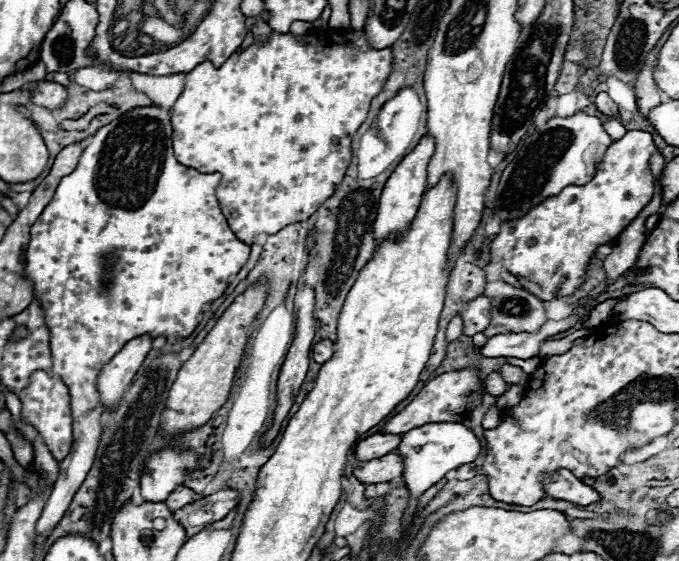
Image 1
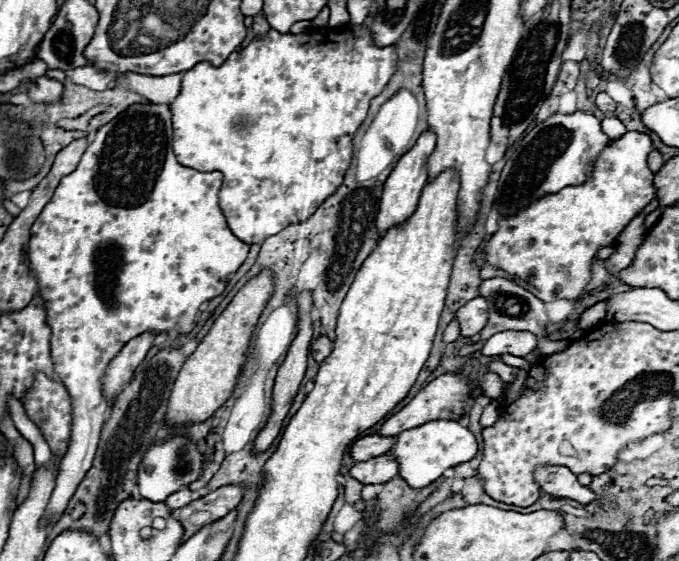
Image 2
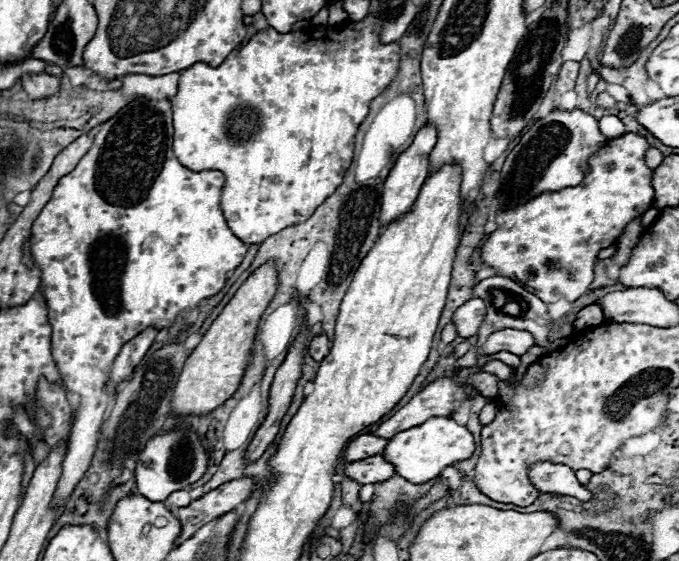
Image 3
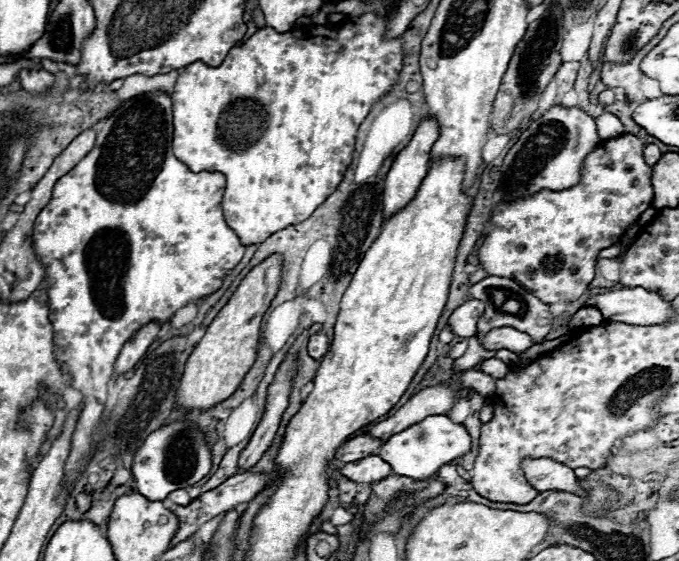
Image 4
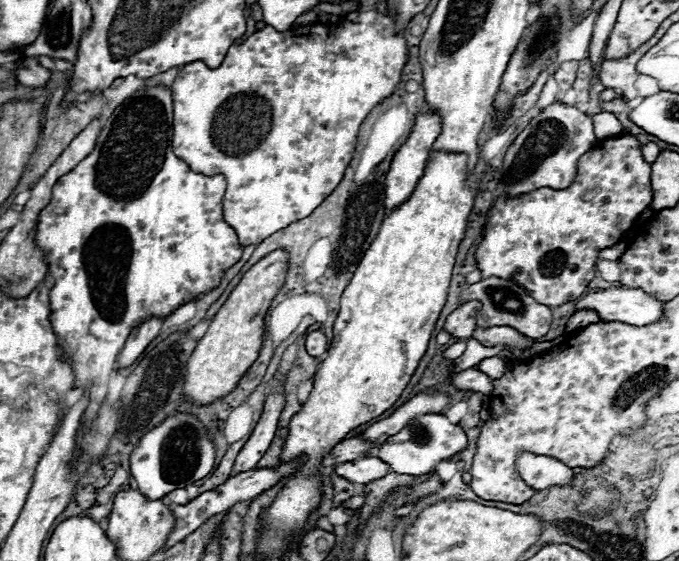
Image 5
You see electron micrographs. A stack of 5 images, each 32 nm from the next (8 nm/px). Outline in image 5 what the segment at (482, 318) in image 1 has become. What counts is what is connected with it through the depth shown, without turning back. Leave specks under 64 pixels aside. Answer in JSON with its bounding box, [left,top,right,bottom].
[444,302,480,338]

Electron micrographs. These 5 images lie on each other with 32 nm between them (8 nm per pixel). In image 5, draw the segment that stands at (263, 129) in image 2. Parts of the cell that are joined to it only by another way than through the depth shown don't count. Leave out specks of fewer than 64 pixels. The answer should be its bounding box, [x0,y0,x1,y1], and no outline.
[172,10,408,246]

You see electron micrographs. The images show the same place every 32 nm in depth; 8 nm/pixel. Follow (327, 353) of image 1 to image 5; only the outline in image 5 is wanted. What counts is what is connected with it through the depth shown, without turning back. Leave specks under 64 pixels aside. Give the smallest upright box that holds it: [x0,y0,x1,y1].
[306,330,328,356]

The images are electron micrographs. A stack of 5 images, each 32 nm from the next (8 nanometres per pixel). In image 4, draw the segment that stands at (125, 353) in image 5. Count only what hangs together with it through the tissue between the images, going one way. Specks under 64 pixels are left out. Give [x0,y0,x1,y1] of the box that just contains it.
[114,322,160,376]

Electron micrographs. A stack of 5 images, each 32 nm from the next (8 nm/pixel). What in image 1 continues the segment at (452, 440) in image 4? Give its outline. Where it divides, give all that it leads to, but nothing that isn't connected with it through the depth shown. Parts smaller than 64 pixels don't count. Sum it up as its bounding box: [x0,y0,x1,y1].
[396,422,480,528]

